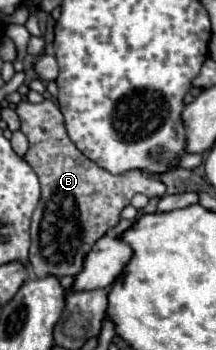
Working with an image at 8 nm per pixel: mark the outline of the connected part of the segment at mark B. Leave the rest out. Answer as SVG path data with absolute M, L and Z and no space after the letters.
M49 99L43 103L21 101L17 113L21 119L21 131L29 141L25 161L33 167L41 183L41 199L31 219L31 271L39 279L47 275L77 275L83 267L83 257L99 237L119 223L121 211L131 203L133 195L143 193L149 199L161 197L165 185L137 169L113 175L95 165L69 139L63 115Z

